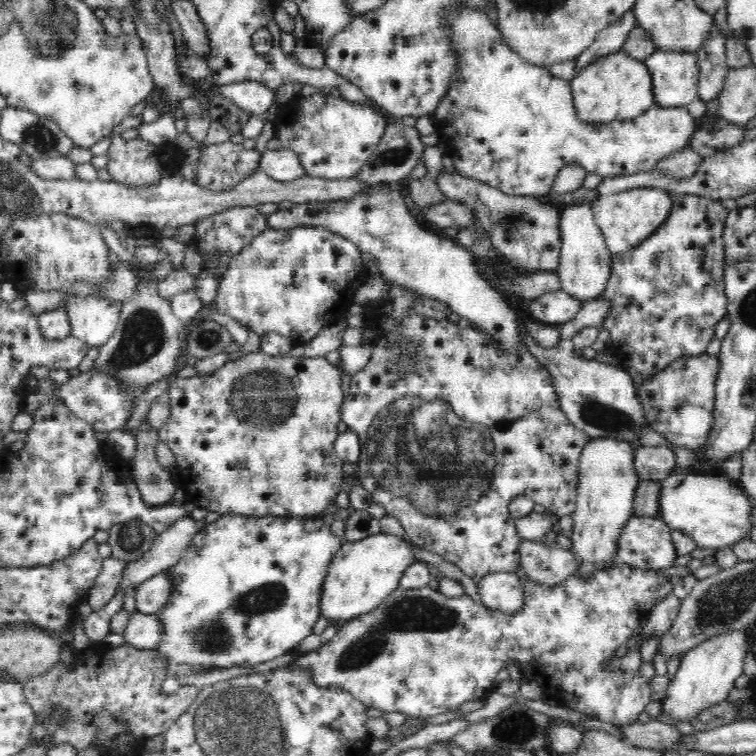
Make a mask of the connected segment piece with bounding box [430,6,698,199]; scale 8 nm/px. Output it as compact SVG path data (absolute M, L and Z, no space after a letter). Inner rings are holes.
M458 6L456 10L450 12L448 24L450 24L450 38L458 40L458 42L452 42L452 46L454 52L459 54L456 55L456 65L458 65L460 72L456 72L456 75L461 77L462 83L461 86L448 87L444 96L436 105L434 114L430 114L430 118L434 122L438 138L441 139L437 146L443 150L445 156L449 156L452 159L455 170L464 175L464 178L478 180L513 197L534 195L542 199L549 195L549 190L552 188L560 169L568 166L568 164L577 162L588 173L599 174L602 177L628 176L656 170L664 160L668 160L668 158L672 158L672 156L676 156L676 154L680 154L684 150L688 150L688 148L693 148L692 138L694 138L694 132L698 127L698 120L688 113L687 108L657 108L656 103L654 103L652 110L648 114L644 114L644 118L640 118L640 122L636 122L636 126L616 126L616 130L588 130L588 126L580 126L580 122L576 122L576 107L574 107L571 83L555 78L547 68L538 69L536 66L526 65L525 62L522 62L516 52L511 52L508 45L504 44L504 37L502 37L499 27L488 21L488 16L484 12L472 10L468 6Z

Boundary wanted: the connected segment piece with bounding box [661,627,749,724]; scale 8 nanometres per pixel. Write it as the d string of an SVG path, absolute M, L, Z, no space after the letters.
M748 627L739 631L734 629L717 634L685 652L680 658L681 663L674 678L669 682L668 689L663 694L662 712L680 722L694 724L700 718L700 714L726 701L729 692L736 688L734 682L743 673L744 657L749 652L746 630Z

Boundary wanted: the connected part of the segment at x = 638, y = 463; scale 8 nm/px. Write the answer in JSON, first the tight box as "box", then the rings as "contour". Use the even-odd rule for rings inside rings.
{"box":[634,446,676,482],"contour":[[[664,446],[634,449],[634,471],[641,480],[660,482],[676,470],[676,456]]]}

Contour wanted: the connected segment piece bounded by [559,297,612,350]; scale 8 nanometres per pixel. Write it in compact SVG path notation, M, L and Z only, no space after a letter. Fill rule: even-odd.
M603 297L584 302L574 318L559 326L559 346L568 348L568 350L574 349L573 336L586 327L594 326L600 329L604 318L609 315L611 308L611 300L606 300Z

